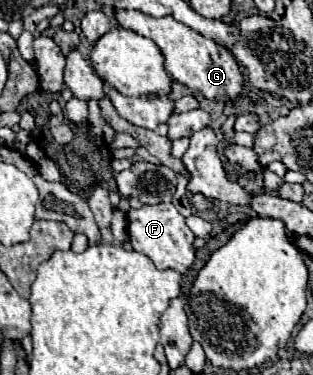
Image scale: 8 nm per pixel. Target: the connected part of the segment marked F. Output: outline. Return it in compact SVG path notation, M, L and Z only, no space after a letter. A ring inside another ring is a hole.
M169 202L159 204L143 204L141 208L131 208L127 212L127 234L133 250L149 256L157 268L173 268L185 274L189 266L195 262L195 234L185 224L185 218L177 212L177 208Z

